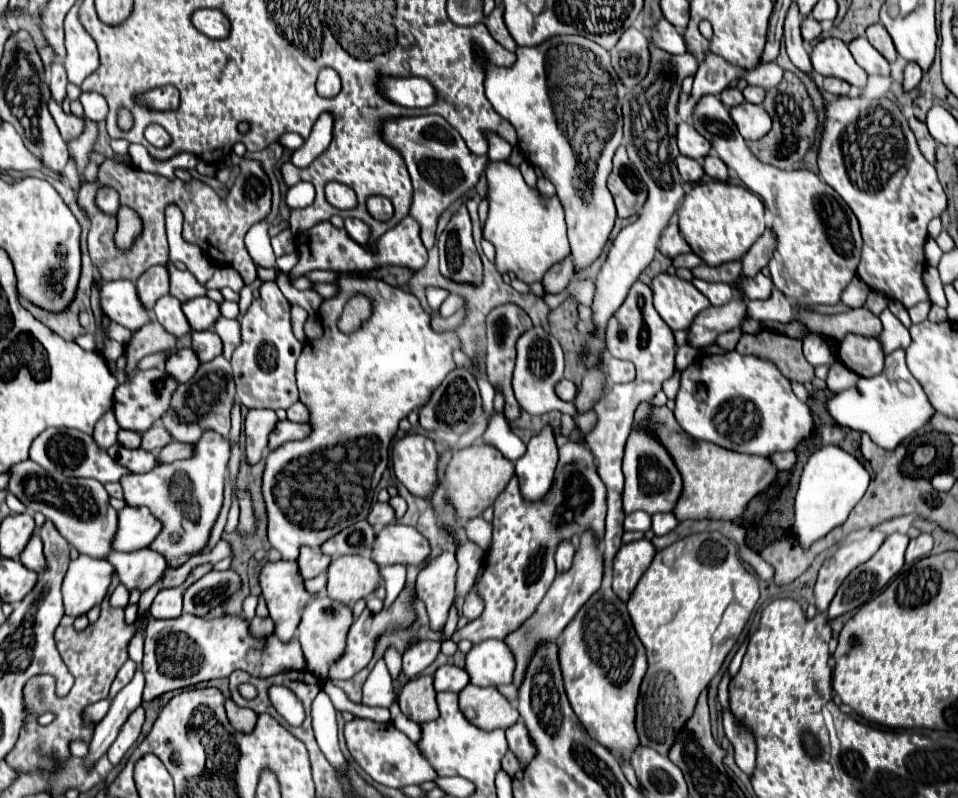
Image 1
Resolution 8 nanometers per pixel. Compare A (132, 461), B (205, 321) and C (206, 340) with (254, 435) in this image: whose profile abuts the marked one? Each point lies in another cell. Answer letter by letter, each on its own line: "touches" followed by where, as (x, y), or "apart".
A: apart
B: apart
C: apart

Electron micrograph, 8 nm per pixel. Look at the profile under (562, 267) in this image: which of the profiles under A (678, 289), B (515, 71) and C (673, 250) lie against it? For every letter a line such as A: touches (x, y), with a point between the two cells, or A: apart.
A: apart
B: touches (570, 264)
C: apart

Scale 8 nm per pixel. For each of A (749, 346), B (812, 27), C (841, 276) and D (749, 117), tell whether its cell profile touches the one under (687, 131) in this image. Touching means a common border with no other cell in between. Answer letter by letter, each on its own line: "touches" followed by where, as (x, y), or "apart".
A: apart
B: apart
C: touches (702, 136)
D: apart

